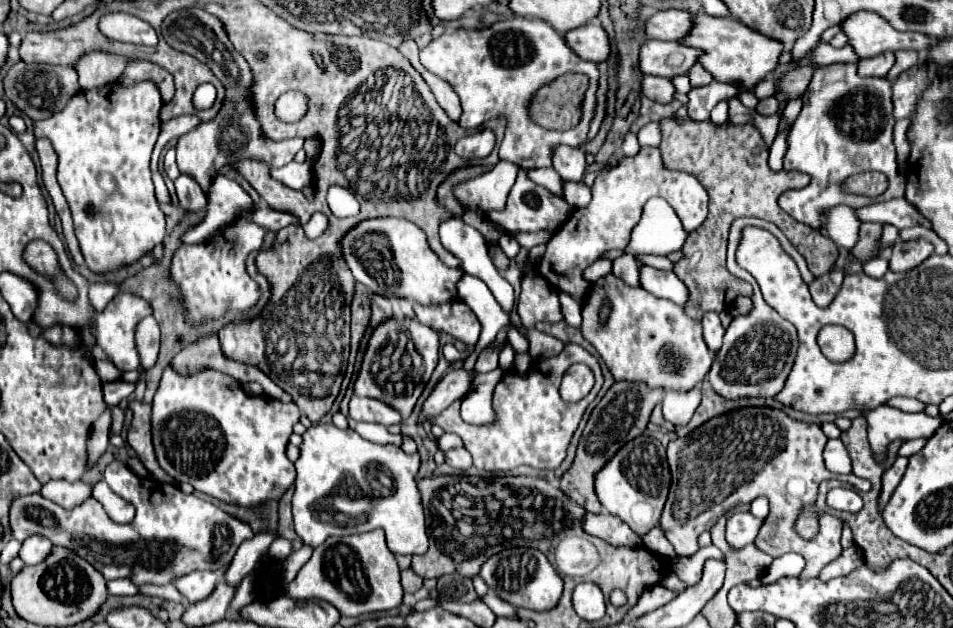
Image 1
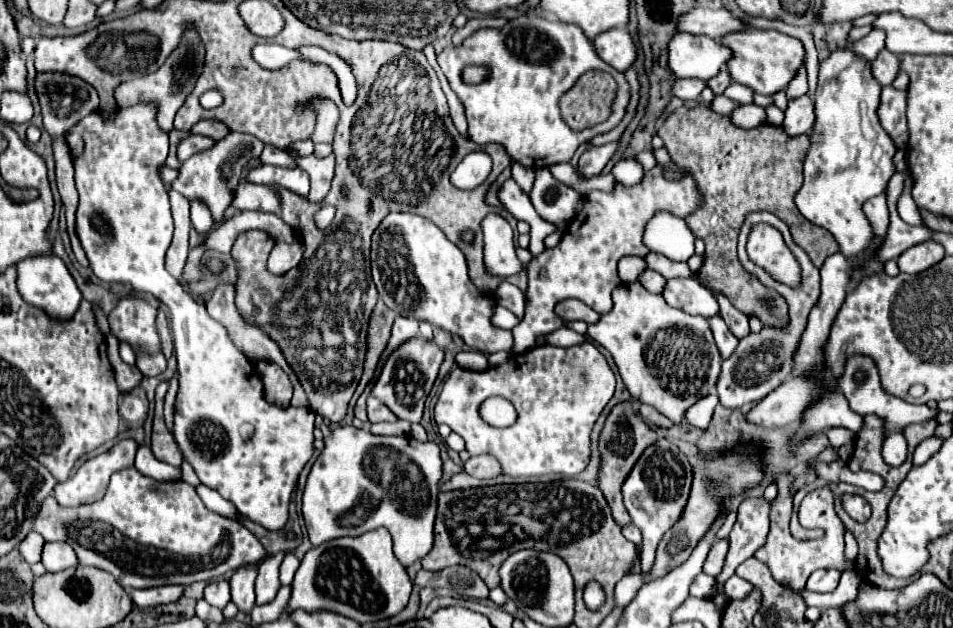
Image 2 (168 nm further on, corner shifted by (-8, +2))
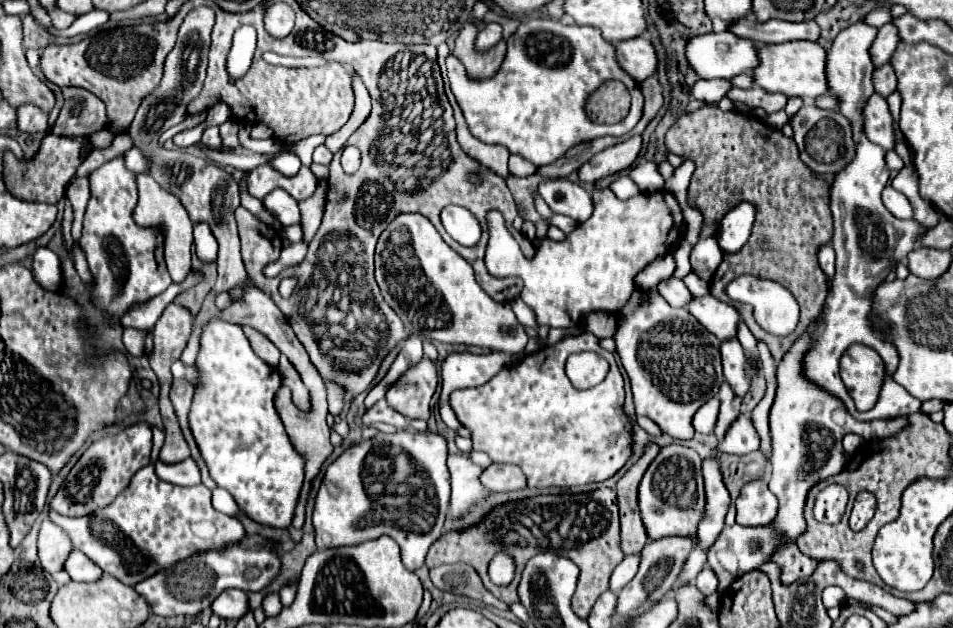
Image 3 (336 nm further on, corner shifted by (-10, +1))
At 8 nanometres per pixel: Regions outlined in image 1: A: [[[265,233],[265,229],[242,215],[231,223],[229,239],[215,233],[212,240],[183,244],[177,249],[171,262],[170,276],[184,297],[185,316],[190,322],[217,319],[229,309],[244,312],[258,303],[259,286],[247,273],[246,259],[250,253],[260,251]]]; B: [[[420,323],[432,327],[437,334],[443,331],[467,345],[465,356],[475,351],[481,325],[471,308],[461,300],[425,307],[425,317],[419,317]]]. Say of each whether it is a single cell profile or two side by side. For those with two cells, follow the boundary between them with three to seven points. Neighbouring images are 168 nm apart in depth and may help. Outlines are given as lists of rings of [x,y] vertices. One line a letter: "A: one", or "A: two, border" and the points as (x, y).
A: one
B: one

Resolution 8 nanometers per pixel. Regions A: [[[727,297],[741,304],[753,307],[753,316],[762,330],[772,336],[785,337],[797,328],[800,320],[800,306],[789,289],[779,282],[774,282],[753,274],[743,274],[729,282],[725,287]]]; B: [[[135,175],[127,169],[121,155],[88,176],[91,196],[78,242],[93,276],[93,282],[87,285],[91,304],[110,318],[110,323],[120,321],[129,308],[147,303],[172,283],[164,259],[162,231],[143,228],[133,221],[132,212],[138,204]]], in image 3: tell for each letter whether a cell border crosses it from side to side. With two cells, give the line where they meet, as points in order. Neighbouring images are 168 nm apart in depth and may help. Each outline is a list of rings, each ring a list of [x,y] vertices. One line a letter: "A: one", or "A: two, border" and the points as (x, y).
A: one
B: one

